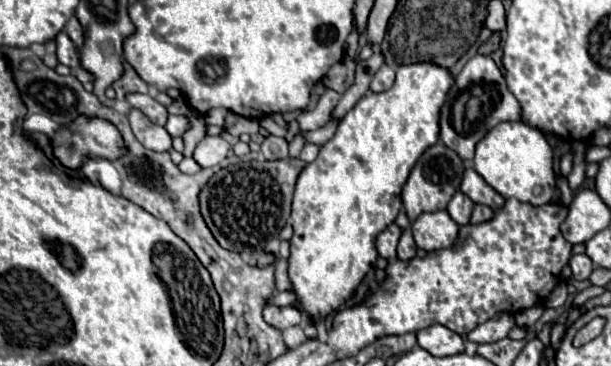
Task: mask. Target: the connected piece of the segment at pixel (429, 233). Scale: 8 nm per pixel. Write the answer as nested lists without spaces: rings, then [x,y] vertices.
[[[447,211],[423,213],[413,225],[413,239],[423,251],[449,249],[459,237],[459,225],[449,217]]]

